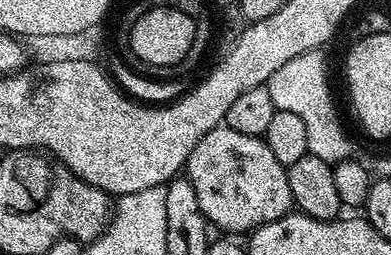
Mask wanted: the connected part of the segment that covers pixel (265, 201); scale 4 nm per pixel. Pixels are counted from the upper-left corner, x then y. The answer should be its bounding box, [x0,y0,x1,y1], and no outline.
[184,125,294,233]

